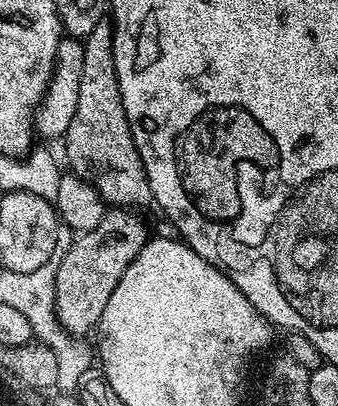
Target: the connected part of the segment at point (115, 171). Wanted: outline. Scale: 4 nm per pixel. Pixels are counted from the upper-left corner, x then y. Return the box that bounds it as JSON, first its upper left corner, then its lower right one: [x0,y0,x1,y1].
[62,21,152,208]

